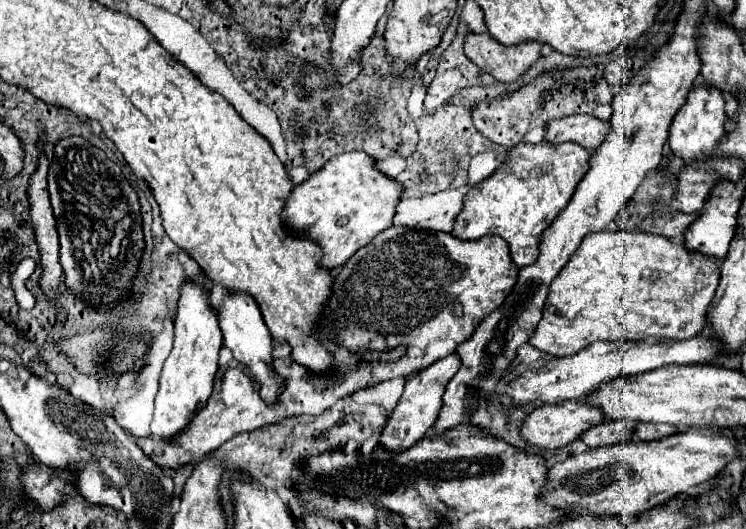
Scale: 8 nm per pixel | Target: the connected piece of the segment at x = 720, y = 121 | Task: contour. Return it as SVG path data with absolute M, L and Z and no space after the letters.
M695 84L691 88L691 92L687 94L685 106L675 114L675 120L673 120L671 128L669 128L669 148L671 148L671 152L675 156L681 156L685 160L685 164L693 162L699 156L705 156L705 150L715 150L719 140L725 136L725 120L727 120L725 102L723 102L723 96L721 96L719 88L711 88L709 84Z

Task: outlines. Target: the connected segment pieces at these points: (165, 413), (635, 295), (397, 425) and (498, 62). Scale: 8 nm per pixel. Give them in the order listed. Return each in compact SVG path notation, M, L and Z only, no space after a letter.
M205 278L201 284L195 280L185 280L179 288L179 302L175 314L175 338L169 358L163 364L159 376L159 390L155 396L155 412L151 422L151 432L163 440L169 440L183 428L187 428L189 420L195 416L199 408L203 408L213 392L213 378L219 368L217 358L221 350L221 336L217 324L217 312L209 304L209 292L213 282Z
M601 230L601 232L595 232L595 234L587 234L583 238L581 246L575 250L575 254L565 264L565 268L559 272L557 280L551 282L549 294L547 294L547 300L545 300L545 308L543 308L543 320L537 324L533 336L529 338L529 344L535 346L539 352L551 354L551 356L569 356L569 354L575 354L575 352L587 348L587 344L591 344L595 340L619 344L619 342L641 342L645 338L657 338L657 340L693 338L707 326L705 312L707 312L709 302L713 300L717 282L719 282L719 262L715 258L703 258L699 254L687 254L683 244L673 244L665 236L647 236L645 232L625 232L625 230L617 230L617 232Z
M459 354L445 356L445 358L437 360L437 362L433 362L431 366L419 370L419 374L413 376L411 380L407 380L405 390L403 390L403 396L399 398L399 404L391 412L391 416L387 420L387 426L385 426L383 434L381 434L381 446L383 448L393 450L393 452L407 450L407 448L411 448L415 442L419 442L427 434L427 430L433 426L433 422L439 416L441 398L443 398L445 386L457 374L459 366L461 366Z
M487 32L465 36L465 54L483 72L491 74L499 82L515 82L541 54L539 42L519 42L513 46L499 44Z

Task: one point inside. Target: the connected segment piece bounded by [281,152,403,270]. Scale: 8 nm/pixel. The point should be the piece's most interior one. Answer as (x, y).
(343, 205)

